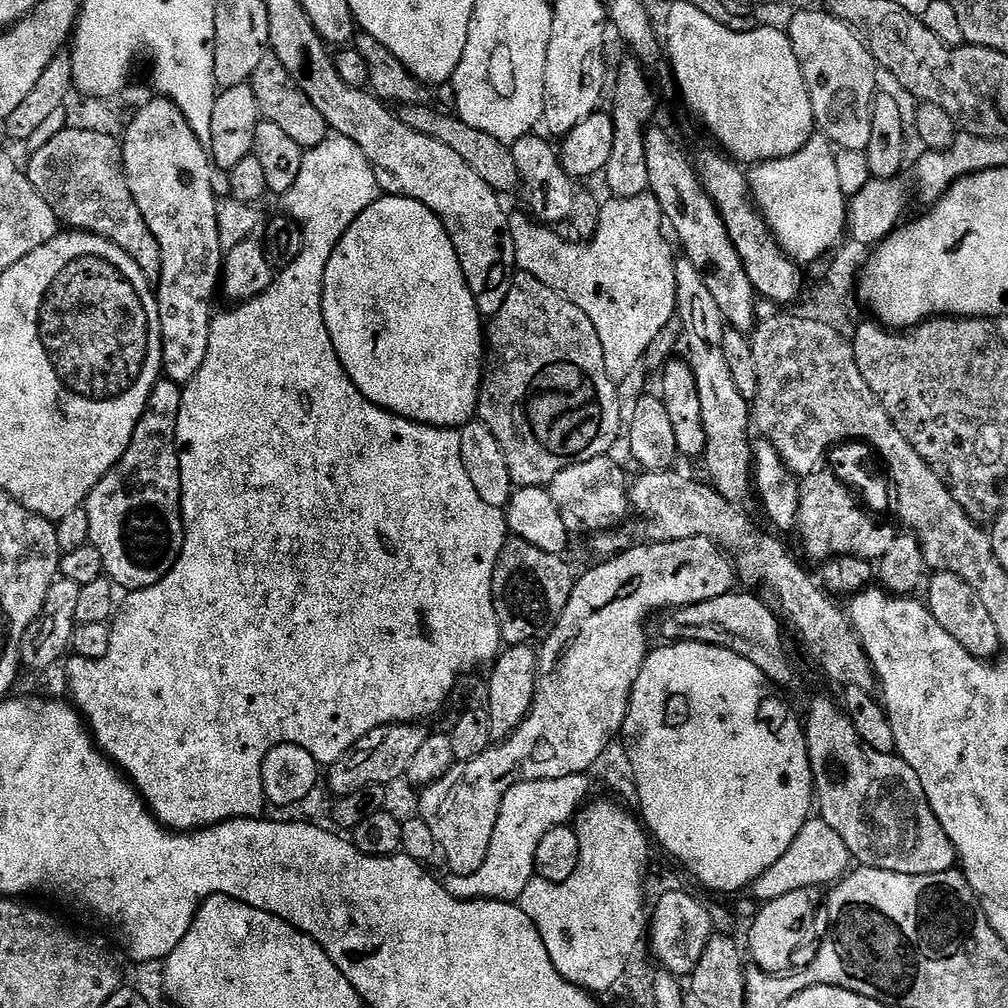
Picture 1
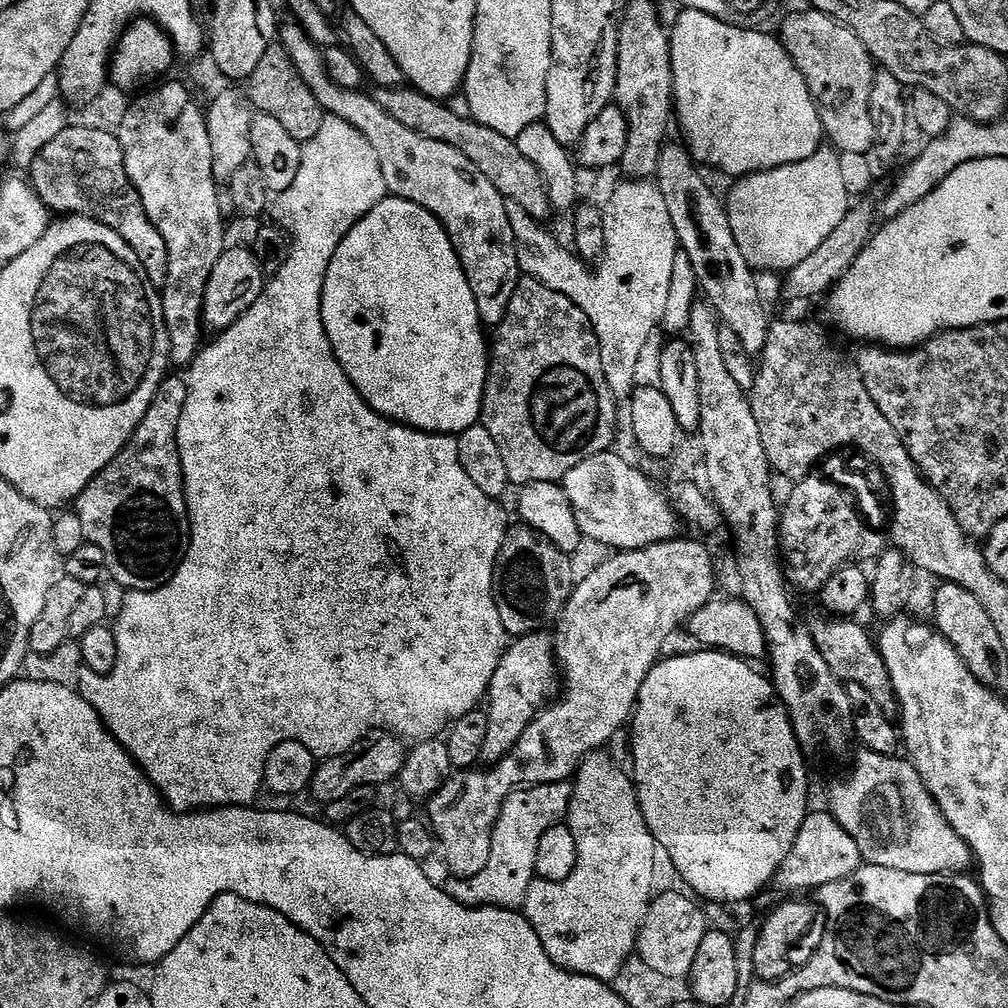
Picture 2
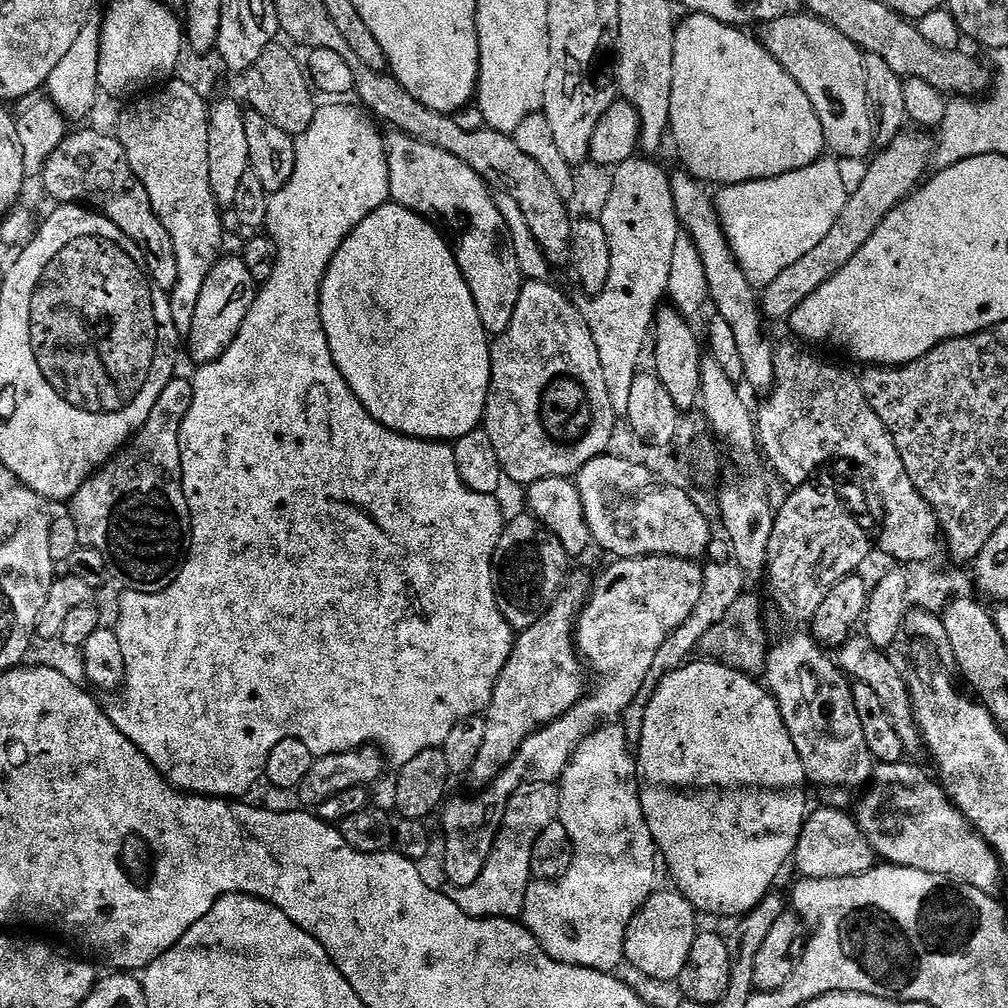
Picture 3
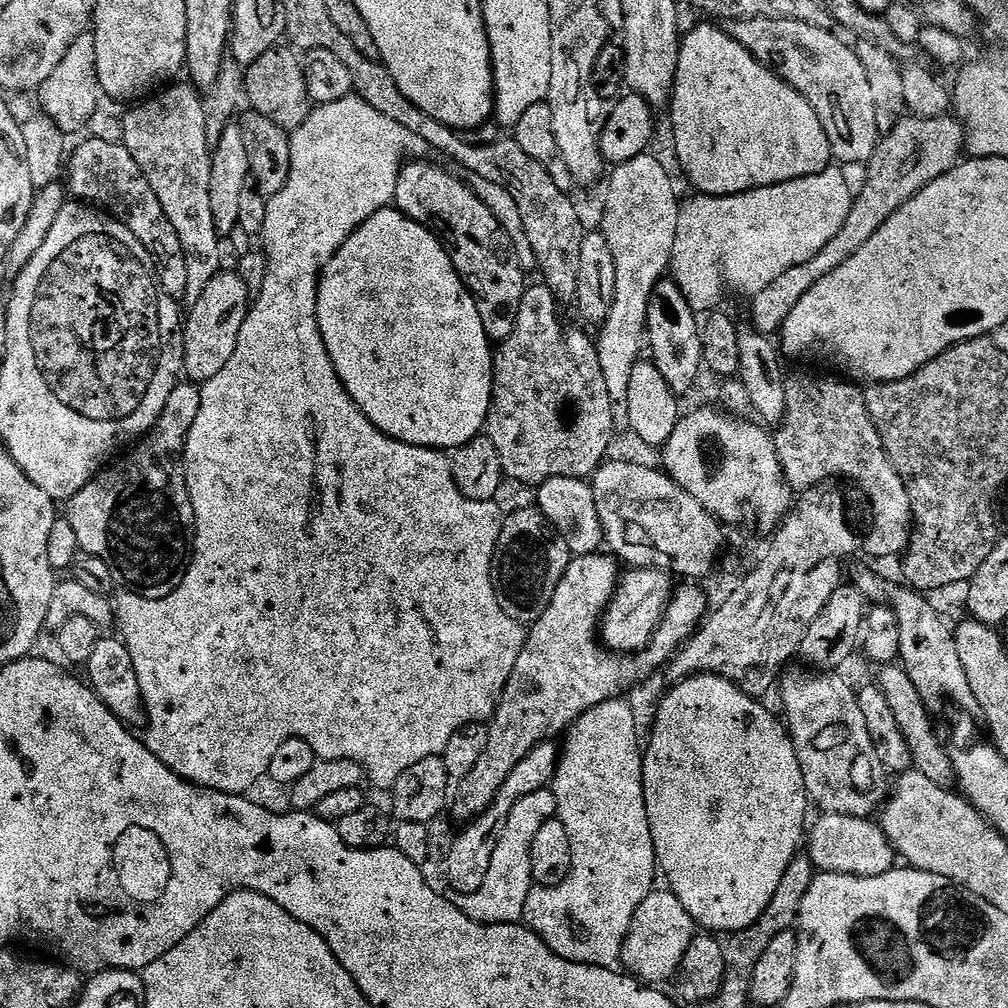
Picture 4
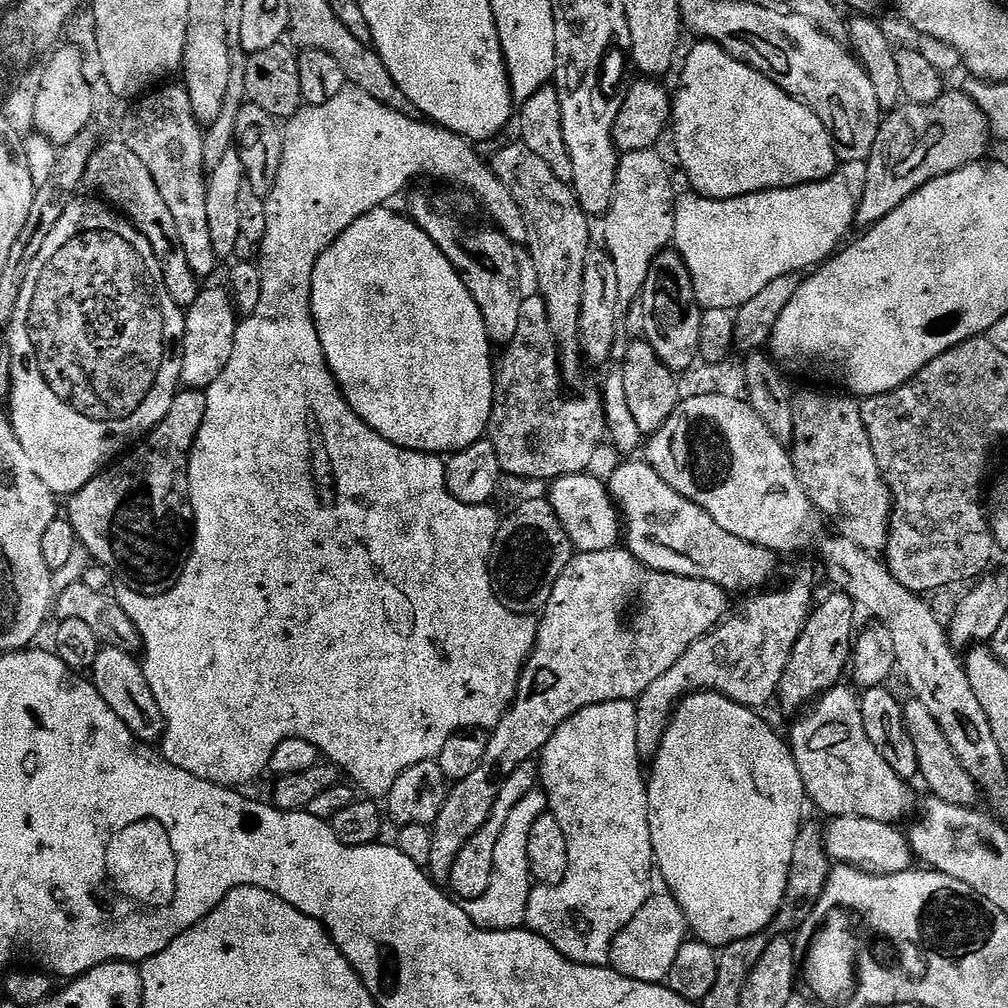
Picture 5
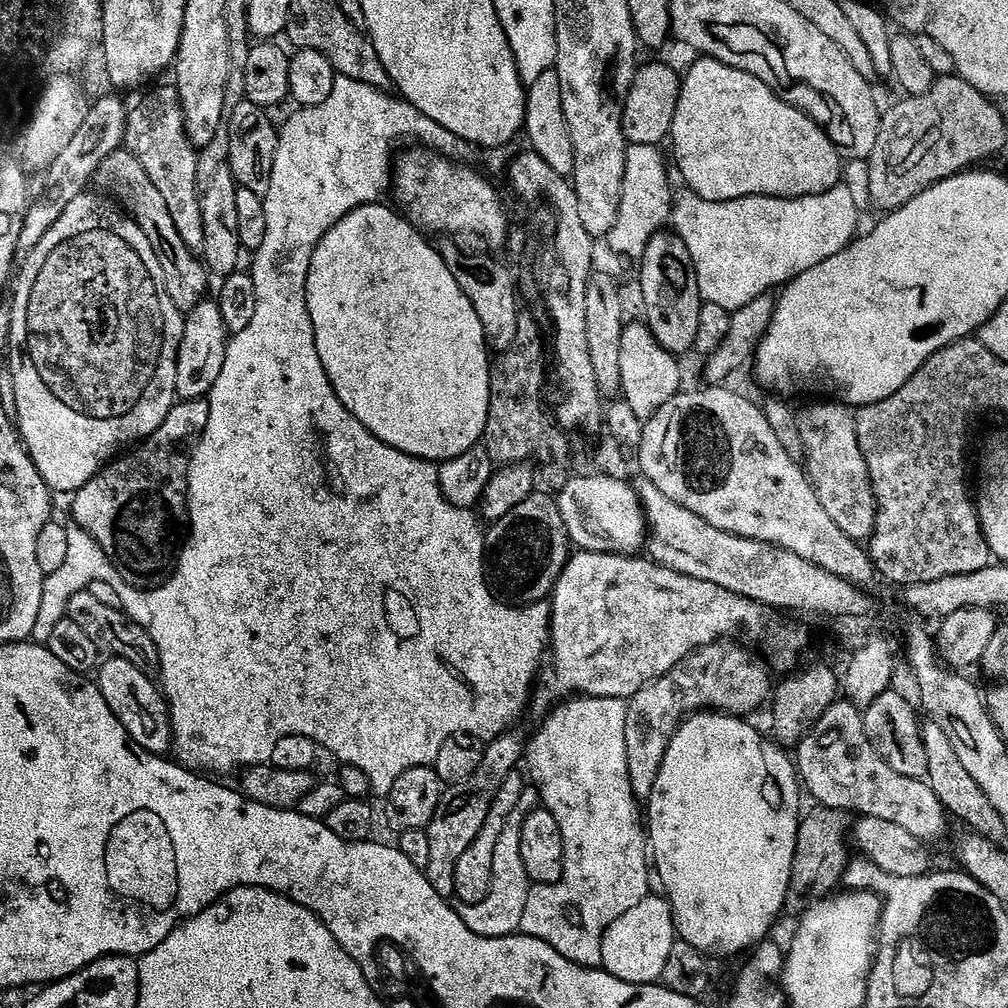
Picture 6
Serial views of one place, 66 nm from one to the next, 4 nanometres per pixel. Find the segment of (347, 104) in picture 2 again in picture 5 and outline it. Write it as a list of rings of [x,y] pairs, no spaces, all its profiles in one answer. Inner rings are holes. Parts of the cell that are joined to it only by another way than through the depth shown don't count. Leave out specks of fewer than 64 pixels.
[[[416,192],[408,200],[407,211],[410,219],[422,229],[446,254],[450,266],[458,270],[462,282],[466,282],[466,290],[474,298],[482,318],[486,322],[486,334],[493,345],[509,344],[518,331],[520,321],[520,260],[516,257],[517,245],[504,237],[503,232],[495,226],[479,228],[476,224],[467,224],[459,220],[452,212],[439,208],[434,201],[422,193]]]

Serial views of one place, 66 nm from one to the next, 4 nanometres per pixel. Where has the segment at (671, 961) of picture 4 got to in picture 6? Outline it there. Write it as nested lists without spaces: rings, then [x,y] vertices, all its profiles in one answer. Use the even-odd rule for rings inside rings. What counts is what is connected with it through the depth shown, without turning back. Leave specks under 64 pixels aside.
[[[650,894],[638,906],[633,906],[606,930],[602,938],[602,967],[604,971],[614,974],[614,978],[622,978],[622,982],[631,984],[654,984],[662,981],[662,970],[666,967],[671,948],[676,944],[676,919],[667,899],[663,895]]]

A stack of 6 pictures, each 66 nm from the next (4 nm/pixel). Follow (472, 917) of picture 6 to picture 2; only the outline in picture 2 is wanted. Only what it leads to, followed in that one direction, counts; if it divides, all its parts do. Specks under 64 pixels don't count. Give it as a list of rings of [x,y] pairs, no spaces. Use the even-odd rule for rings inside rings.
[[[533,784],[517,788],[506,798],[502,814],[494,826],[494,838],[490,842],[490,862],[486,870],[473,880],[449,879],[447,891],[457,902],[469,908],[510,908],[523,909],[526,890],[530,890],[533,880],[537,879],[536,859],[542,834],[567,817],[572,801],[572,784]]]

